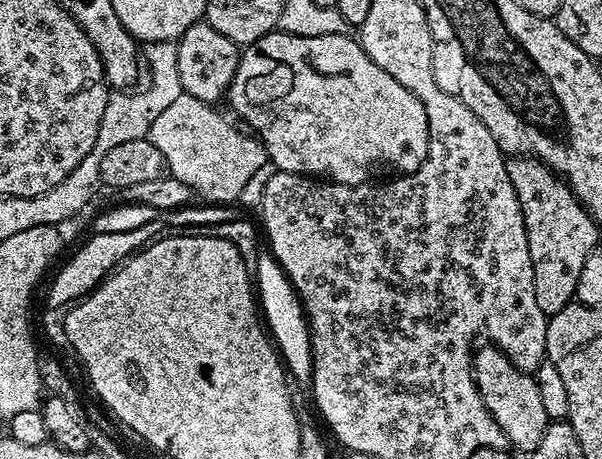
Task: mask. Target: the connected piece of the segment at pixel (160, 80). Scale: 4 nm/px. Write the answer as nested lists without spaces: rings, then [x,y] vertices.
[[[150,41],[143,47],[144,65],[148,68],[148,82],[144,89],[136,89],[133,93],[128,91],[116,91],[111,94],[106,103],[106,111],[102,111],[102,123],[98,127],[98,139],[96,147],[99,153],[110,151],[110,147],[118,147],[118,143],[130,143],[131,141],[145,140],[158,115],[174,103],[181,93],[180,76],[178,75],[178,51],[177,42]]]

